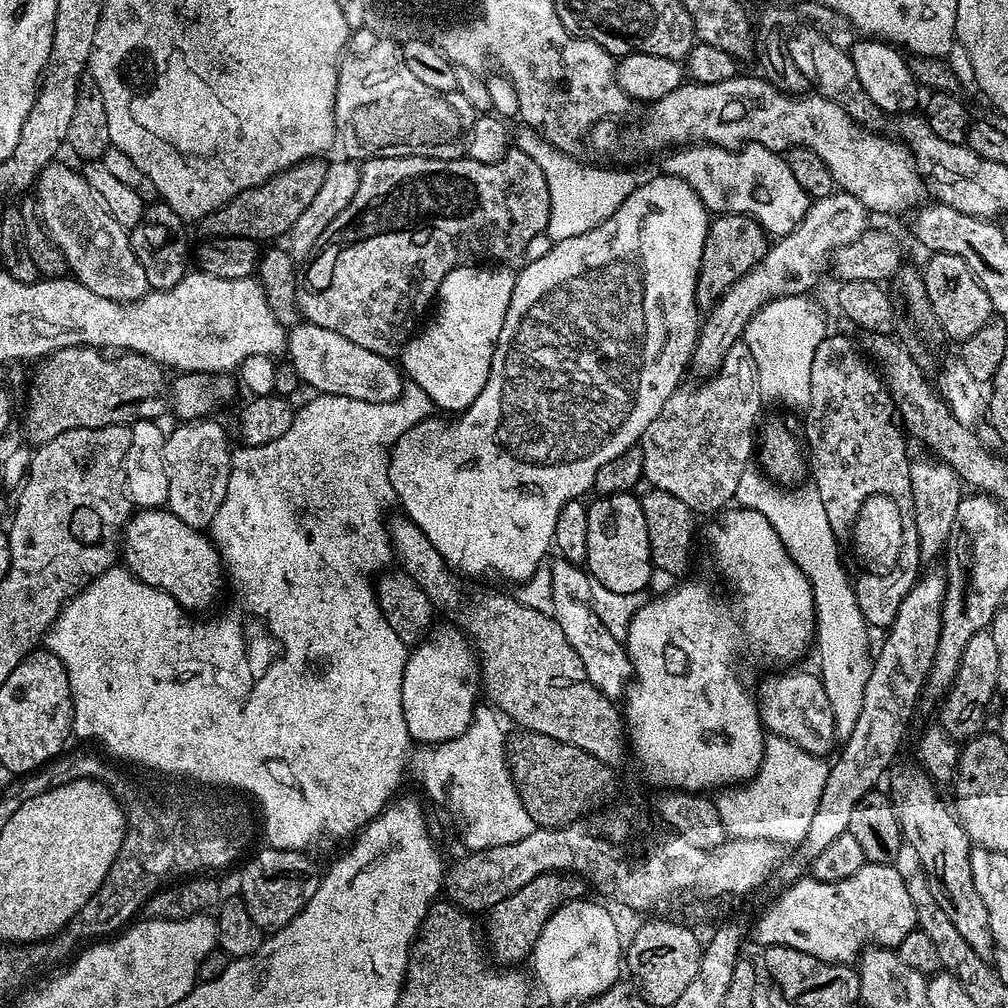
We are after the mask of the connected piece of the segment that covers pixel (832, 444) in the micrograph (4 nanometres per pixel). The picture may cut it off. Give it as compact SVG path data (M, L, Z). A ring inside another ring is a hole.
M833 334L826 335L818 342L810 368L810 398L806 407L808 417L804 420L804 432L802 431L810 453L810 480L822 498L830 529L837 538L847 537L851 533L852 524L860 512L856 496L861 496L865 501L872 496L888 496L891 499L907 496L906 506L912 501L910 455L908 456L908 448L904 445L906 433L898 414L890 414L888 410L888 387L883 384L882 392L878 392L878 381L882 379L879 371L869 363L857 345L856 348L846 337Z

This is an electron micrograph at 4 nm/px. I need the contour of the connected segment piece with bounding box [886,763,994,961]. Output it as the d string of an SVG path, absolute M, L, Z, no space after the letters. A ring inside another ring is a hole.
M897 763L891 769L886 784L896 805L896 817L900 820L903 839L916 851L919 867L928 877L928 885L938 898L938 906L946 910L946 918L954 922L958 934L970 942L970 950L982 959L991 961L994 941L990 930L990 916L982 903L982 894L974 890L974 874L970 874L972 848L966 830L961 826L953 809L940 801L937 785L923 768L912 764Z

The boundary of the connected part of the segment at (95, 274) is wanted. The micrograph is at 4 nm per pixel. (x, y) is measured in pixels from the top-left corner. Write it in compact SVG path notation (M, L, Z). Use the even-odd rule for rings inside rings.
M53 162L43 168L34 185L34 193L36 192L34 203L48 239L62 250L71 275L90 290L94 290L94 294L102 294L104 298L125 302L141 300L150 289L146 282L146 270L142 270L134 254L129 233L113 218L110 210L106 210L102 198L98 198L94 190L90 190L90 182L86 182L83 171L76 169L75 172L70 165L60 163Z

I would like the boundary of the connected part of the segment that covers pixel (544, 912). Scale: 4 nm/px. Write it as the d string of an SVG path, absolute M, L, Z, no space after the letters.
M547 872L494 905L487 913L486 940L487 943L488 940L492 943L491 959L504 966L519 965L516 964L519 960L527 961L532 955L532 947L538 940L538 934L542 932L542 926L565 901L585 899L584 887L586 888L586 881L582 876L570 872Z

